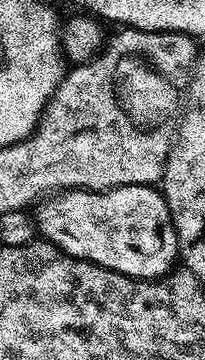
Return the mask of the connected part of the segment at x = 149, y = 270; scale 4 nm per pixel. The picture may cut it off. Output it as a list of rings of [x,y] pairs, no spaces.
[[[146,183],[111,187],[108,191],[63,189],[44,198],[35,209],[33,222],[38,234],[46,242],[78,259],[113,269],[117,273],[125,273],[131,279],[160,278],[172,270],[179,259],[179,242],[169,205],[163,199],[162,190]]]

